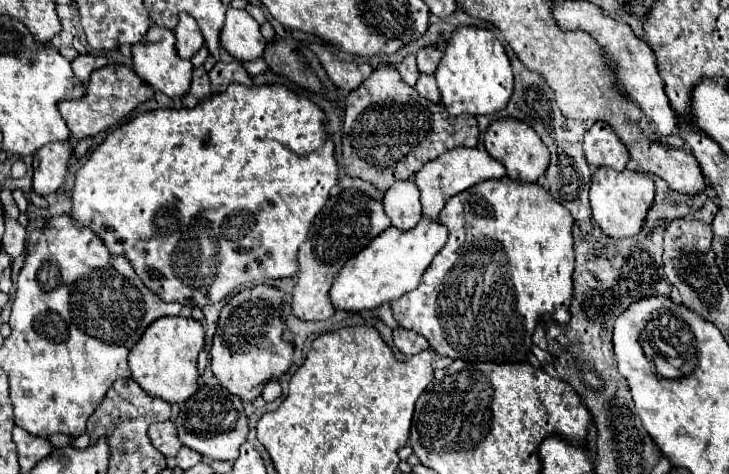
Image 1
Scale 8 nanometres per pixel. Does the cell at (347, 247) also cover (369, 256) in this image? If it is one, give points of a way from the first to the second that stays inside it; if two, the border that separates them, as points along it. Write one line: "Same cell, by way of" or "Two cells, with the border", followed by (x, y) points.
Two cells, with the border (339, 274), (343, 266), (352, 257), (355, 257), (383, 232)

